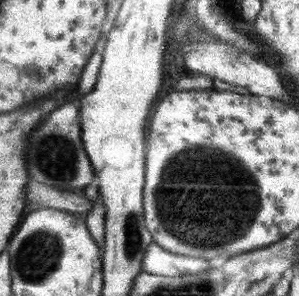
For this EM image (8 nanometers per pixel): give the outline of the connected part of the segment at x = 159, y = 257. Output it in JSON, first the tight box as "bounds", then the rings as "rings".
{"bounds":[142,241,211,277],"rings":[[[152,241],[142,261],[142,271],[158,276],[177,277],[205,273],[211,269],[210,260],[172,254]]]}

